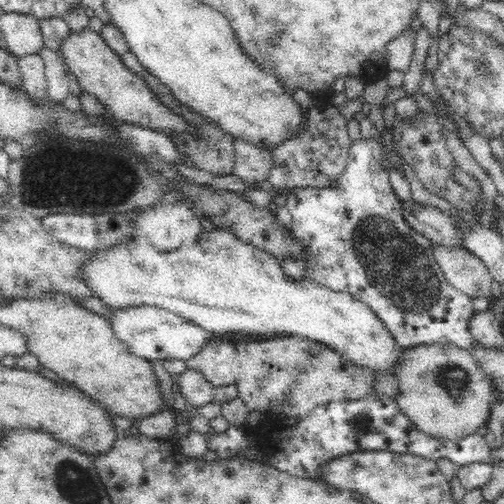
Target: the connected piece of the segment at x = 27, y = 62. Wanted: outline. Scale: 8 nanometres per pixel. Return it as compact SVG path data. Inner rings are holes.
M40 54L19 58L19 68L23 77L23 88L34 101L46 101L48 84L45 76L46 65Z

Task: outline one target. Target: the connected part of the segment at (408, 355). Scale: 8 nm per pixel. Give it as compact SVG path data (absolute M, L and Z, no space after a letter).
M427 344L405 348L394 376L398 382L398 393L395 396L397 406L413 420L420 432L428 436L445 437L446 440L468 436L476 433L482 424L486 425L490 418L490 407L495 398L491 381L486 378L476 356L468 349L454 344Z

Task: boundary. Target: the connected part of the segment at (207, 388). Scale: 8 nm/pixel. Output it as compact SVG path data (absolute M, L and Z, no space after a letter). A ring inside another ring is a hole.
M187 368L182 374L176 375L172 379L180 387L180 394L188 404L200 407L208 402L213 402L216 386L210 384L201 372Z

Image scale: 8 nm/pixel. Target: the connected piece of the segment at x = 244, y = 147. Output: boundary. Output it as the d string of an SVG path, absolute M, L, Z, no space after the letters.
M233 139L235 150L234 175L246 184L266 186L270 166L274 166L274 153L270 147L258 147L244 139Z

